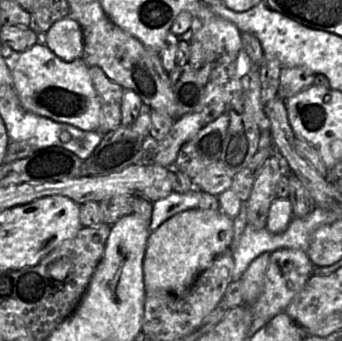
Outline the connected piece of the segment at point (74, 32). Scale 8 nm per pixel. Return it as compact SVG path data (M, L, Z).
M67 16L57 20L45 34L45 45L63 61L71 62L82 57L82 30L72 18Z

